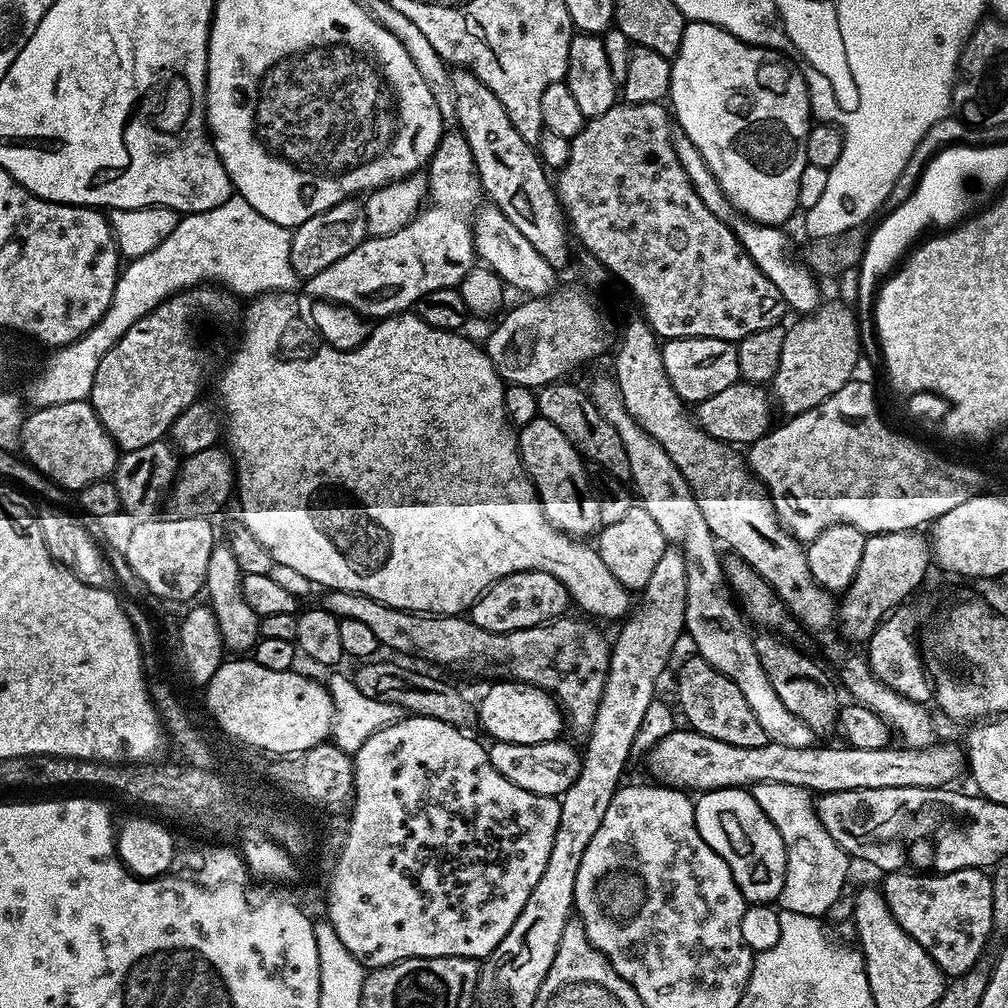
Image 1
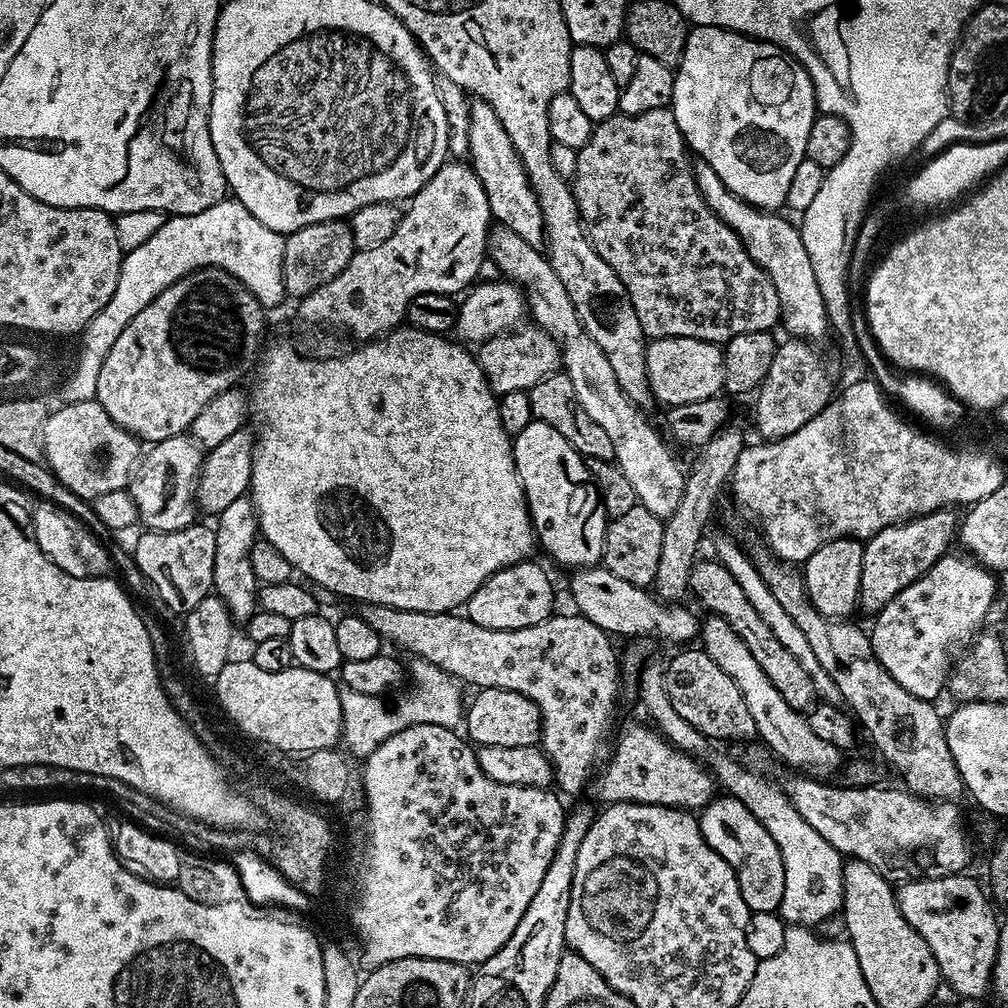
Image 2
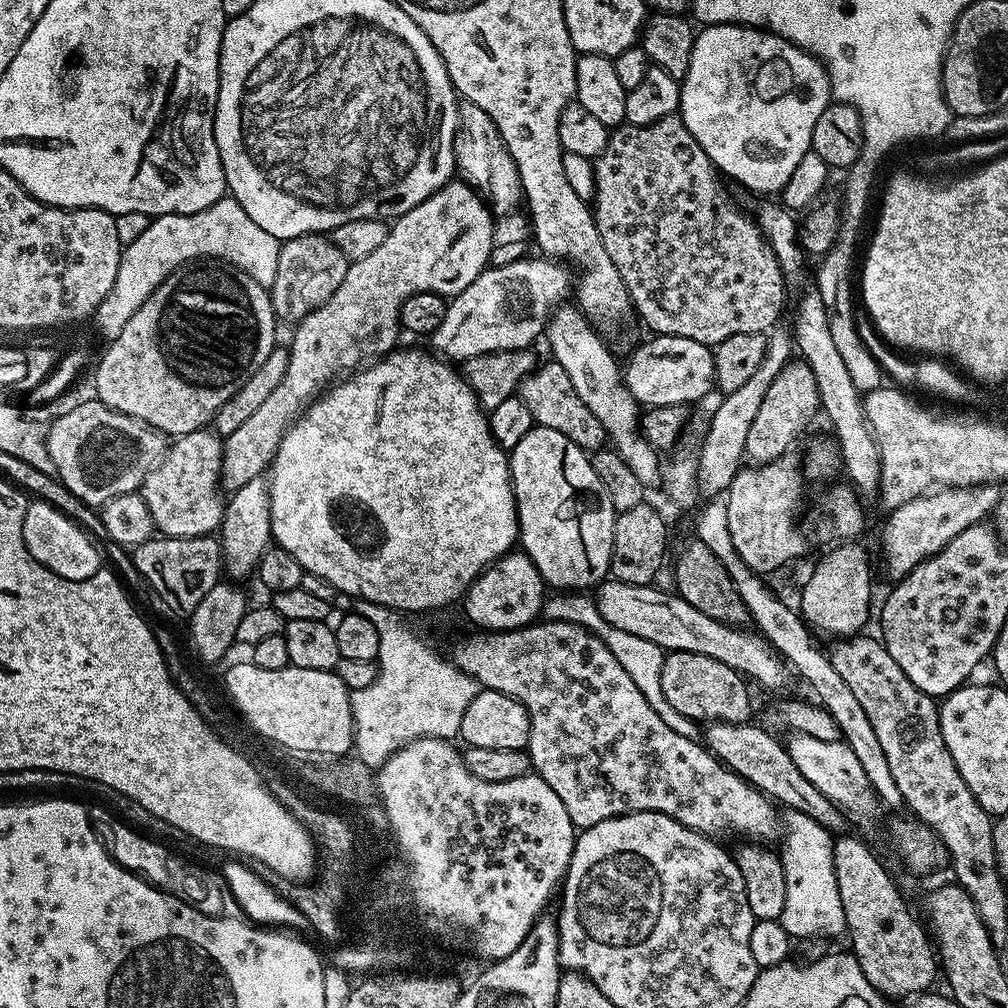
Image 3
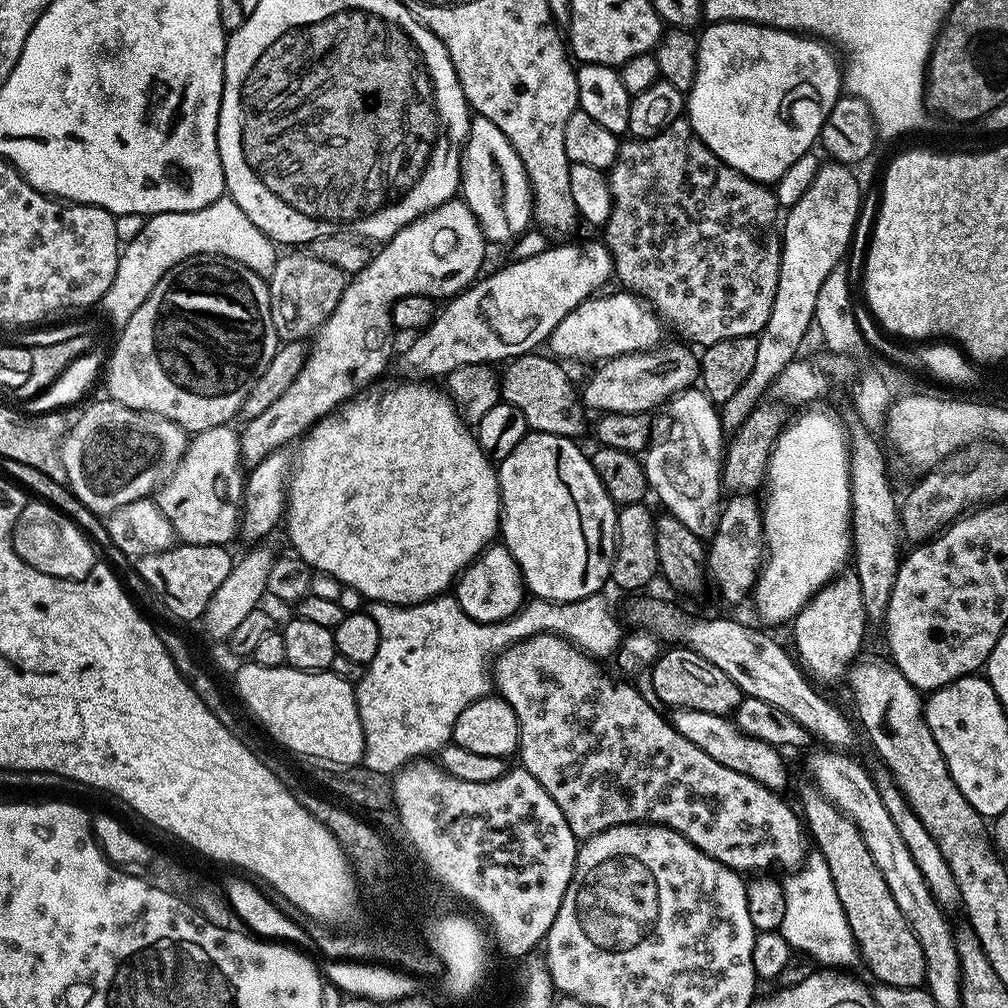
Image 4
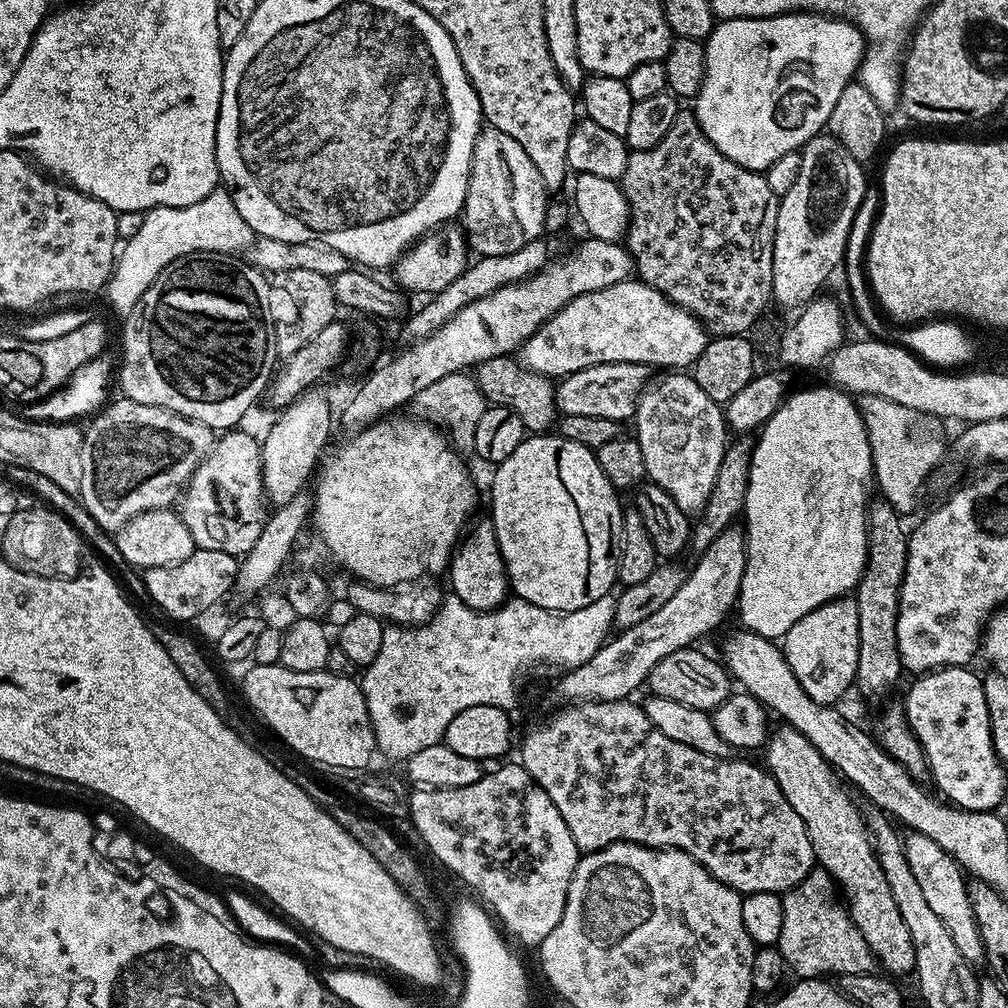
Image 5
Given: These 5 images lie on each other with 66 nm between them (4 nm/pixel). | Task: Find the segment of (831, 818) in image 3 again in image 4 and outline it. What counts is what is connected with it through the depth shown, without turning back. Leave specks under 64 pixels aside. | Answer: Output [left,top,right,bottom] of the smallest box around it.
[670,708,788,793]

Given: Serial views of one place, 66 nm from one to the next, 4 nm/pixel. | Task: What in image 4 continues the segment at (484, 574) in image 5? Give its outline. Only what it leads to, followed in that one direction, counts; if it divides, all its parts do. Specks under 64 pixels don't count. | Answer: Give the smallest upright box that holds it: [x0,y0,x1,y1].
[454,542,526,624]

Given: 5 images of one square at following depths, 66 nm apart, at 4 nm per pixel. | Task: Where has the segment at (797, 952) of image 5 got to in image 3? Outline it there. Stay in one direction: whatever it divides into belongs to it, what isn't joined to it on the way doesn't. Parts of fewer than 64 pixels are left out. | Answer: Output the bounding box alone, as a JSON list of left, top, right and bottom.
[778,811,845,937]

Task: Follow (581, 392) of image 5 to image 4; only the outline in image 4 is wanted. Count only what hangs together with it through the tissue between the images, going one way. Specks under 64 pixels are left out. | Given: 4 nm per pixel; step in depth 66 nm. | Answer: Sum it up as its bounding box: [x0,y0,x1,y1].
[582,343,700,414]

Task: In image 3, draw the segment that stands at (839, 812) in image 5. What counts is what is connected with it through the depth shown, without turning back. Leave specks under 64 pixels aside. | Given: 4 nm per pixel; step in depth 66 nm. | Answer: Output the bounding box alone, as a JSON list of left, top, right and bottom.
[832,836,938,998]

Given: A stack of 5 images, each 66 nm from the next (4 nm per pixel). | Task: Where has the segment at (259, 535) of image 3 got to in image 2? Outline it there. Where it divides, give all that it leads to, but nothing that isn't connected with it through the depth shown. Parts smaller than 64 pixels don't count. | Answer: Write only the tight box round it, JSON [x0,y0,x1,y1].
[214,495,258,622]

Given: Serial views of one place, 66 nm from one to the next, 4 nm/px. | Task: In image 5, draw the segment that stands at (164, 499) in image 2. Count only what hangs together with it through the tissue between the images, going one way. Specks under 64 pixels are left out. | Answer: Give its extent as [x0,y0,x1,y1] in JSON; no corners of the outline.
[178,430,266,558]

